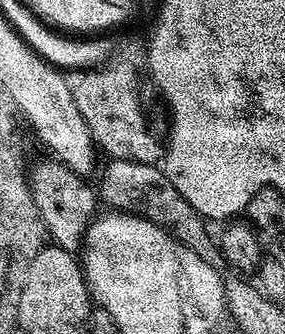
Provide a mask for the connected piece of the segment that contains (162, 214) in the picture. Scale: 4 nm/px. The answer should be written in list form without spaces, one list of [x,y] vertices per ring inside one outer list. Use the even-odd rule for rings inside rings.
[[[127,159],[111,160],[102,181],[102,193],[109,206],[143,215],[176,236],[180,243],[192,250],[203,250],[206,243],[206,226],[203,216],[169,184],[163,170],[151,163],[130,162]]]

